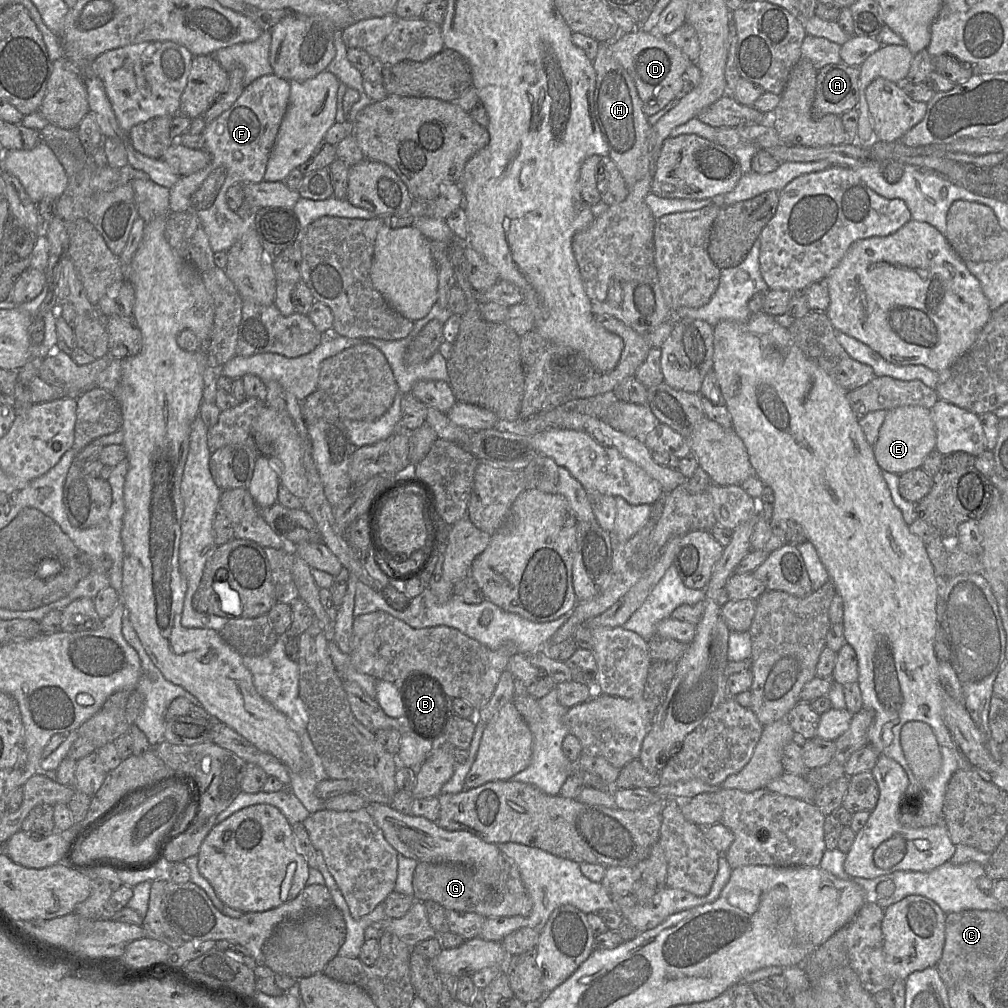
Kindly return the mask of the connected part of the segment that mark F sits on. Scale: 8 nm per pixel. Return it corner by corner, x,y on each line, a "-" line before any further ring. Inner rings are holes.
274,74
262,76
246,86
237,101
200,134
204,141
203,149
210,155
209,164
200,171
182,176
169,189
169,211
196,215
214,253
227,252
252,228
249,217
228,207
226,192
235,184
260,183
264,180
269,155
286,113
289,96
289,81

